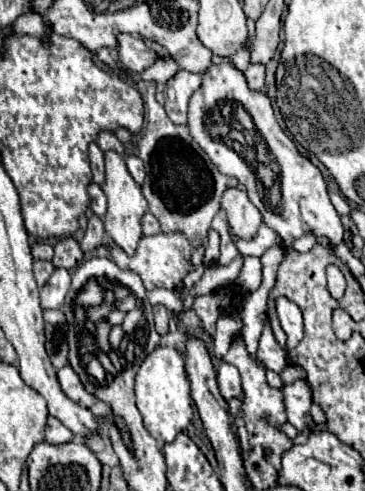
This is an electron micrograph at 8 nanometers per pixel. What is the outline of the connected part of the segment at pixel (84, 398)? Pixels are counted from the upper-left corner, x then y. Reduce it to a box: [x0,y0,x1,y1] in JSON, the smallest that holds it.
[58,365,96,409]

